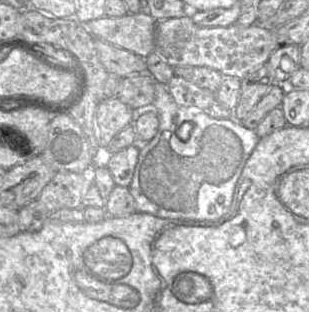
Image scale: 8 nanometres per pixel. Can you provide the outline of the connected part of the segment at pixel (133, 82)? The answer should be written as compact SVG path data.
M148 72L131 74L123 78L118 98L134 110L152 107L155 98L155 79Z

